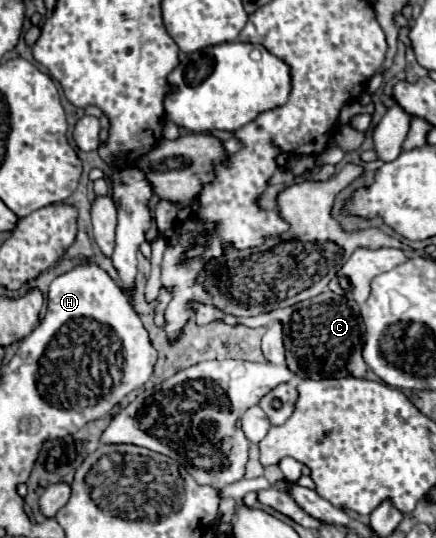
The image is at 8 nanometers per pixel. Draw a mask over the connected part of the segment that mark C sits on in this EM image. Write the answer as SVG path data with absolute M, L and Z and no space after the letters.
M323 291L321 295L301 301L287 309L277 309L273 313L263 313L251 319L239 319L233 315L225 315L217 311L213 305L207 303L191 303L191 311L195 311L195 323L205 325L213 319L221 319L225 323L245 323L253 325L253 321L261 319L279 319L283 323L283 341L285 341L285 357L287 367L299 379L343 379L343 377L357 377L363 379L367 365L361 357L363 349L363 319L359 315L359 305L355 301L343 299L333 291Z

